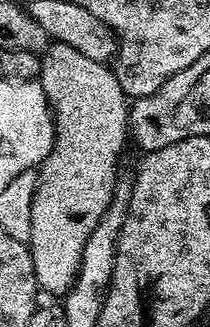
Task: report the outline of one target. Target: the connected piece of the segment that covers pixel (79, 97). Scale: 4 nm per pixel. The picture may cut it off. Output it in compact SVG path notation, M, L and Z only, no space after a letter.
M61 41L49 44L44 50L40 57L38 80L52 111L56 141L48 152L48 158L38 169L40 182L30 207L30 239L26 244L32 250L37 286L43 292L45 289L48 293L63 295L72 290L82 263L86 239L90 239L90 231L98 227L116 193L116 164L120 161L124 141L126 145L130 98L124 94L115 72L105 62L90 59L82 55L82 51L68 47Z

